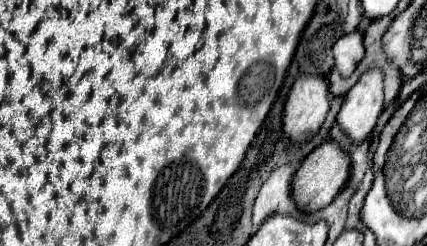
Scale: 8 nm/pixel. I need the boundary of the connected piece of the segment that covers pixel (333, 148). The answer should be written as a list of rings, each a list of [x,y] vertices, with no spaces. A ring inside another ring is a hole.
[[[334,141],[322,143],[302,161],[300,169],[294,175],[292,197],[294,197],[296,207],[304,213],[314,213],[314,211],[324,209],[342,191],[348,177],[350,177],[350,157],[340,149],[338,143]]]

